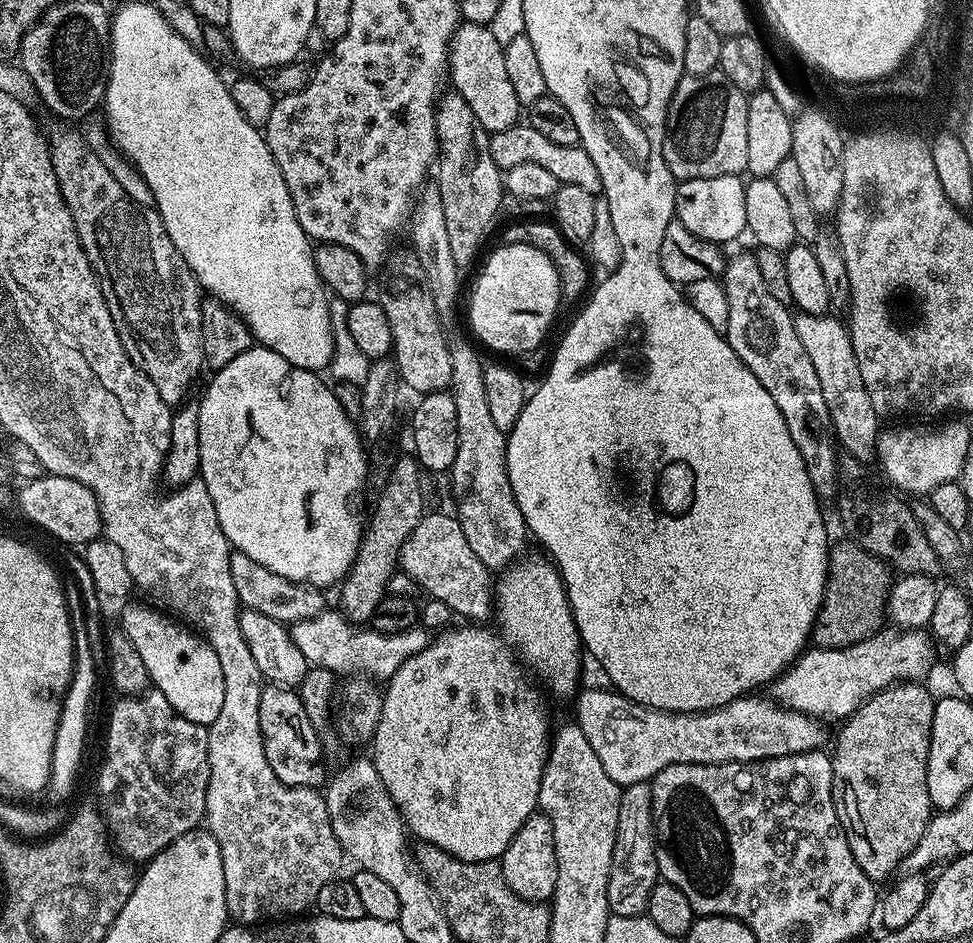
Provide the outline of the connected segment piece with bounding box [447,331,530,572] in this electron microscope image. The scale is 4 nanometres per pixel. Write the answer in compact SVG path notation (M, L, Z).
M452 331L447 333L447 337L452 371L450 391L454 407L458 409L458 454L450 469L452 492L456 495L454 512L466 534L466 542L470 542L470 550L478 554L478 558L488 569L498 572L523 553L520 551L524 548L524 539L529 539L530 533L524 524L521 504L514 498L510 486L506 466L506 433L498 430L486 403L482 359L472 349L471 339L463 340L458 333Z

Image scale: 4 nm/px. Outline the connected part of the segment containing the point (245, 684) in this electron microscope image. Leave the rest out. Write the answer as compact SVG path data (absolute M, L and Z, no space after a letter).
M200 477L169 491L167 495L172 499L172 560L126 560L126 566L130 570L133 585L139 591L141 589L160 602L161 607L173 608L177 617L185 616L189 625L197 624L192 626L199 629L214 654L218 654L218 662L222 666L222 710L218 710L218 718L207 725L210 786L206 794L206 828L218 842L218 850L222 850L228 914L240 926L256 926L271 921L268 920L271 916L292 918L307 913L304 911L315 905L318 890L322 890L326 882L337 879L339 872L336 871L340 863L346 860L344 849L338 838L334 838L334 826L330 826L330 814L324 796L314 788L286 786L276 777L274 770L270 770L270 762L266 762L266 750L258 722L258 708L266 681L240 629L242 605L234 588L234 578L230 576L232 547L218 522L213 498Z

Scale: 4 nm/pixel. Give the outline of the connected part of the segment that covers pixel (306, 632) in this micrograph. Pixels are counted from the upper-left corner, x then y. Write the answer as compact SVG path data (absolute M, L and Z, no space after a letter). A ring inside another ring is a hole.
M325 610L314 618L291 625L289 632L309 665L328 669L342 678L365 675L378 682L386 682L397 672L398 667L431 643L430 635L422 628L417 626L398 634L382 634L370 626L356 625L341 611Z

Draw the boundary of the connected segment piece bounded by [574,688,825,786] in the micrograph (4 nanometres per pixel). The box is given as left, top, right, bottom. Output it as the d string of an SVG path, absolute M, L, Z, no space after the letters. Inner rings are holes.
M588 688L584 693L581 691L575 697L574 720L582 734L586 734L586 742L594 746L594 754L598 754L606 774L610 774L610 778L621 786L651 781L653 776L666 770L666 766L675 764L747 764L750 760L787 756L789 752L814 752L823 745L820 743L824 740L825 725L817 717L782 708L775 700L762 700L758 694L742 696L710 712L659 712L656 708L636 704L615 690L607 691L603 692L600 688Z

